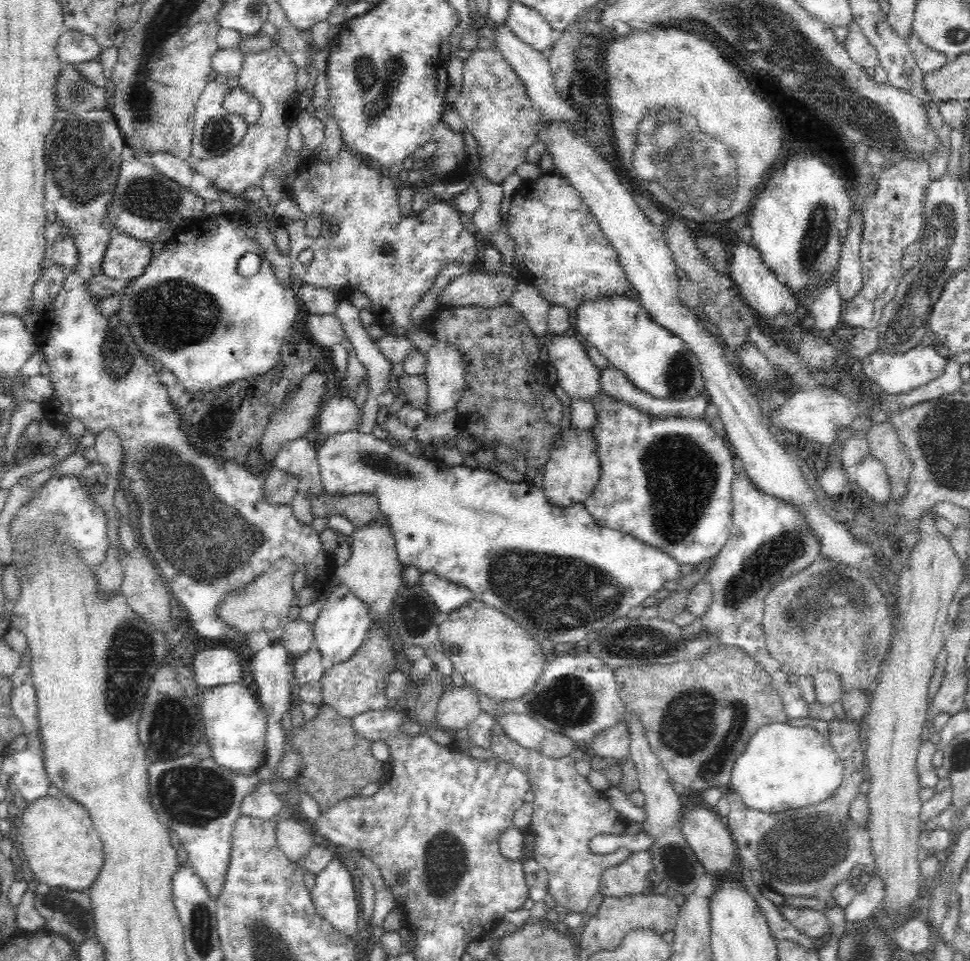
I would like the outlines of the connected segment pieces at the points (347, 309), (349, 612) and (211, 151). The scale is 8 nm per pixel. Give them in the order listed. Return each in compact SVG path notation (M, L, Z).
M338 298L338 304L336 304L336 318L340 320L344 332L346 332L346 338L354 344L356 348L356 354L358 354L358 360L362 362L362 366L366 368L366 374L368 374L368 402L360 408L362 414L360 414L360 424L356 426L356 432L362 432L362 434L370 434L370 426L376 422L376 412L380 408L390 408L394 404L394 398L396 394L392 392L392 388L388 386L388 376L392 372L392 362L382 354L382 350L378 348L378 344L366 334L366 328L362 328L362 320L360 320L360 310L352 306L350 298Z
M344 584L332 586L332 592L328 600L322 606L322 612L318 620L314 622L314 648L322 654L322 666L330 670L334 664L348 662L366 642L368 642L368 632L374 624L374 612L368 608L350 588Z
M218 76L216 80L212 80L200 100L198 100L198 108L196 108L196 118L194 118L194 138L192 138L192 160L210 160L210 158L216 158L216 156L224 156L226 152L230 152L232 148L236 148L238 144L242 144L246 132L250 130L250 126L238 118L238 116L232 116L230 112L224 110L224 100L226 100L226 94L230 92L230 84L228 84L228 78L224 76Z

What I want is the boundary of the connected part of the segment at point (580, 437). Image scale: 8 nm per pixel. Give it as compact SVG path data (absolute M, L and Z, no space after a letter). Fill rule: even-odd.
M560 430L556 446L550 452L550 460L544 466L544 486L542 492L548 502L556 508L570 508L572 504L584 504L596 490L600 480L600 458L598 444L592 430Z

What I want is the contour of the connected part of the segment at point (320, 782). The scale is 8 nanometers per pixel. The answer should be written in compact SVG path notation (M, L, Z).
M322 704L312 720L304 722L302 728L292 730L288 740L302 760L300 774L296 776L294 784L302 796L310 794L318 802L322 814L334 808L334 804L338 804L340 800L358 796L368 784L378 784L384 776L384 762L372 756L372 742L362 738L354 730L354 722L350 718L338 716L332 706Z

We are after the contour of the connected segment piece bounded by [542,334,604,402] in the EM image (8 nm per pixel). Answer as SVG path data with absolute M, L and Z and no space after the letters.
M546 336L542 348L548 350L550 362L558 370L558 384L574 400L588 400L602 394L600 370L590 362L582 340L574 336Z

